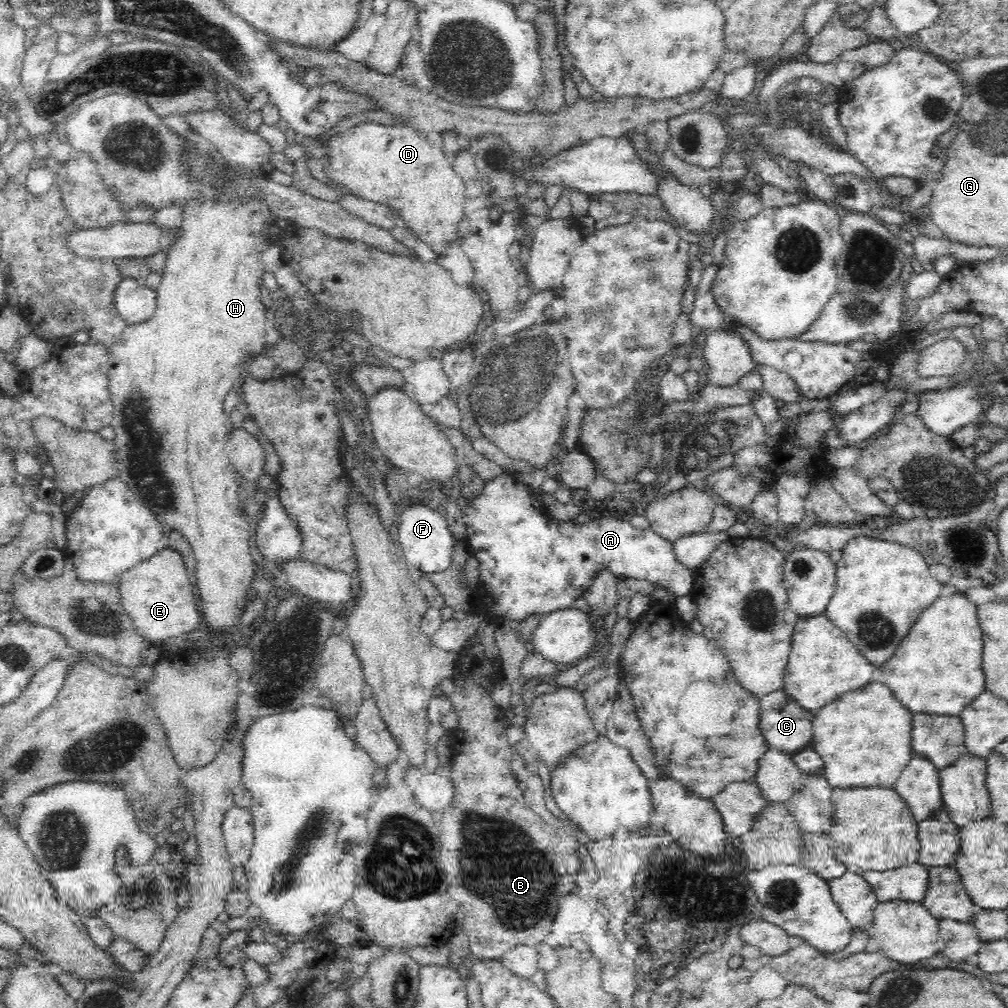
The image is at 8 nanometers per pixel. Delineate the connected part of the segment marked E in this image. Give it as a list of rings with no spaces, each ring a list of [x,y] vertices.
[[[164,545],[149,560],[127,570],[118,584],[121,603],[132,617],[137,633],[154,645],[161,645],[164,640],[178,638],[199,628],[202,620],[194,579],[184,568],[178,554],[178,551]]]

